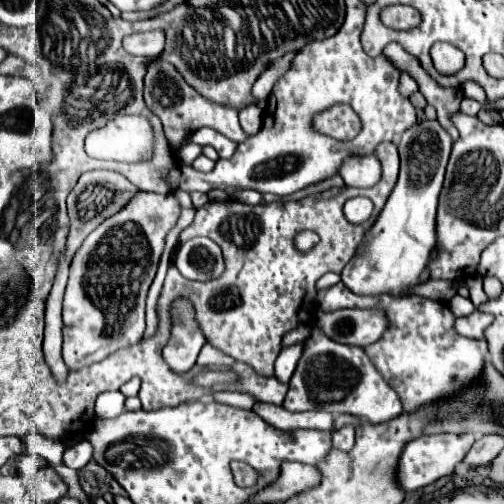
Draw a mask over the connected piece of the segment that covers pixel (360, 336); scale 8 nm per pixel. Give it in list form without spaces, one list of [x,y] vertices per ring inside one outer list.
[[[346,308],[336,312],[322,312],[318,314],[316,322],[332,340],[338,340],[342,344],[356,344],[362,348],[380,340],[388,328],[386,314],[376,308]]]

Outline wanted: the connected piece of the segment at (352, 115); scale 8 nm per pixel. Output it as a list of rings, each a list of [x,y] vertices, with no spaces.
[[[336,104],[324,112],[314,114],[314,130],[337,140],[355,138],[361,127],[358,115],[348,104]]]

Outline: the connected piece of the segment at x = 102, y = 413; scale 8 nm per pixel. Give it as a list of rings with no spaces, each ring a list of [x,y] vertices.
[[[120,390],[102,392],[96,400],[96,416],[98,418],[116,418],[124,412],[122,404],[124,404],[124,394]]]

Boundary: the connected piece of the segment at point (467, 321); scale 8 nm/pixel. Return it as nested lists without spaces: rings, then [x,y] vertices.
[[[474,310],[466,318],[456,318],[456,332],[460,336],[466,336],[466,338],[482,338],[484,330],[490,324],[490,318],[492,318],[490,314]]]

